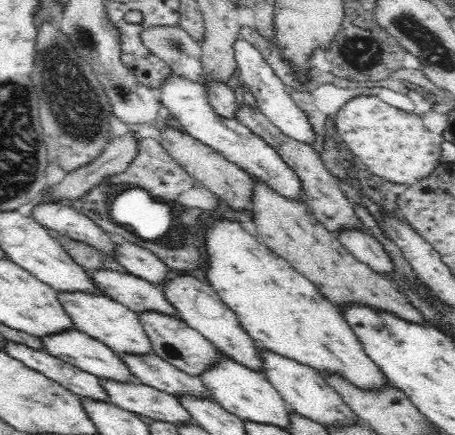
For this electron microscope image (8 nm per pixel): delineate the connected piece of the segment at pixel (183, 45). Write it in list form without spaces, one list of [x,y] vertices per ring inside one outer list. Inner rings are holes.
[[[178,26],[145,28],[141,38],[144,46],[150,50],[151,54],[157,55],[171,67],[172,74],[193,82],[201,80],[200,43],[191,40],[191,37],[184,30]]]

